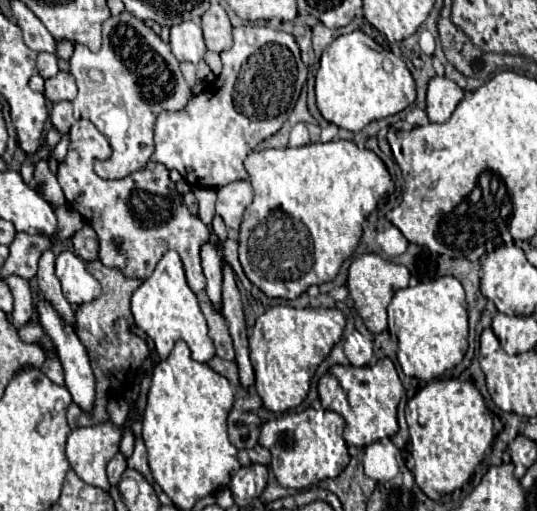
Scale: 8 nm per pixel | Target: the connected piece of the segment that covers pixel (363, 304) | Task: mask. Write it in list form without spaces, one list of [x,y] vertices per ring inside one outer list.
[[[362,254],[352,260],[350,270],[348,270],[346,288],[354,300],[356,312],[360,314],[360,318],[364,320],[364,324],[370,332],[378,334],[378,332],[386,330],[386,308],[388,308],[394,292],[408,286],[408,280],[410,280],[410,272],[406,266],[388,262],[388,260],[380,258],[378,254]]]

